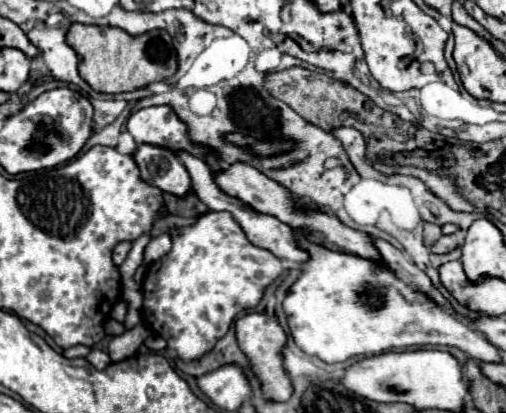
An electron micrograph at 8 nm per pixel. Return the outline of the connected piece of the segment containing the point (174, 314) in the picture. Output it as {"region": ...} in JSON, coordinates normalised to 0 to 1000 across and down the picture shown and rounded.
{"region":[[[415,511],[399,521],[387,545],[340,554],[336,569],[344,584],[340,608],[320,627],[296,637],[289,656],[289,676],[281,685],[281,763],[292,787],[328,821],[332,845],[348,850],[360,874],[391,874],[411,850],[419,850],[423,835],[451,806],[474,753],[498,748],[518,729],[522,705],[549,666],[557,666],[561,646],[545,617],[494,588],[478,550],[451,511]]]}

